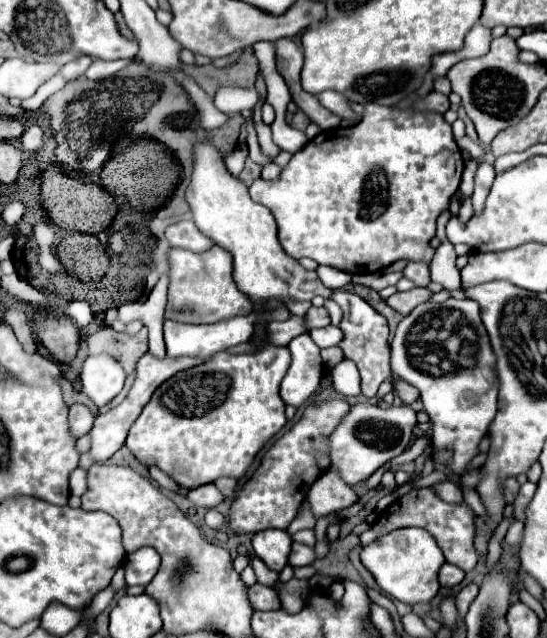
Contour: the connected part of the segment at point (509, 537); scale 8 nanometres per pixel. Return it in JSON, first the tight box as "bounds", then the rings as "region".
{"bounds":[505,520,524,547],"region":[[[516,520],[508,529],[505,535],[505,542],[509,543],[511,547],[519,547],[519,539],[522,539],[522,531],[524,529],[524,523],[520,520]]]}

